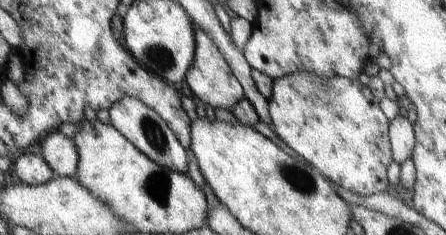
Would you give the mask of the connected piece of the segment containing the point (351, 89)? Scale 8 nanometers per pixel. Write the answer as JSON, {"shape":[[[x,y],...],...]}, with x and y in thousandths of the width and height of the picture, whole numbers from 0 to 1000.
{"shape":[[[688,306],[659,311],[614,340],[601,451],[614,566],[659,651],[717,728],[724,753],[807,834],[868,817],[877,800],[868,753],[870,711],[881,685],[872,600],[874,515],[825,366],[765,323],[720,328]]]}

